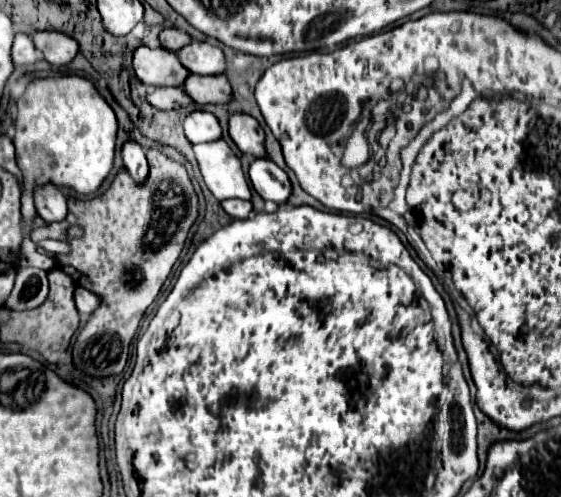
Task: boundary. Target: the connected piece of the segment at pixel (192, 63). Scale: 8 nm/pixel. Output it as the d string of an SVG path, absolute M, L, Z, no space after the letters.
M191 41L179 51L179 61L195 75L221 75L227 69L223 51L203 41Z

